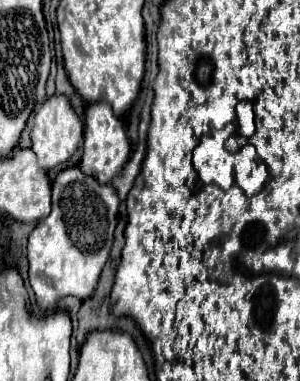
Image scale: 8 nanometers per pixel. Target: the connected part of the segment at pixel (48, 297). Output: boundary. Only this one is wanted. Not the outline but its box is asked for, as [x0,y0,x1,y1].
[27,166,119,310]

